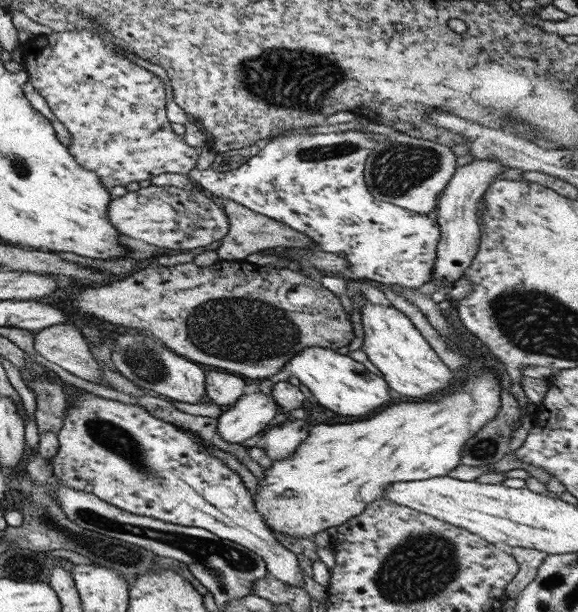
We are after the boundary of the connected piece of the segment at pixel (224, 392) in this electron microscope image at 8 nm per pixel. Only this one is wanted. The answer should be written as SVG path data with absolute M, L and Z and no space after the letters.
M207 371L205 373L206 395L216 405L227 408L236 403L251 388L245 378L223 371Z

